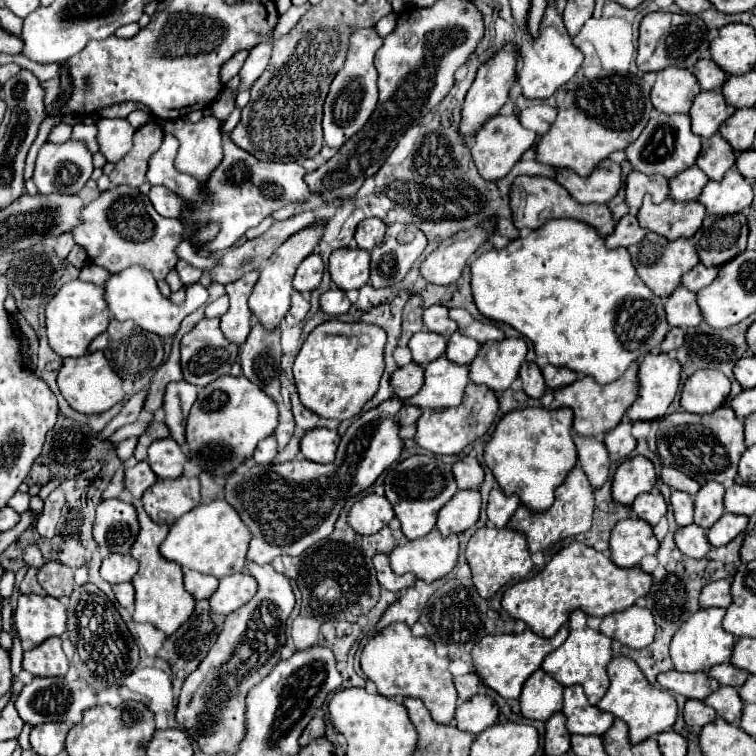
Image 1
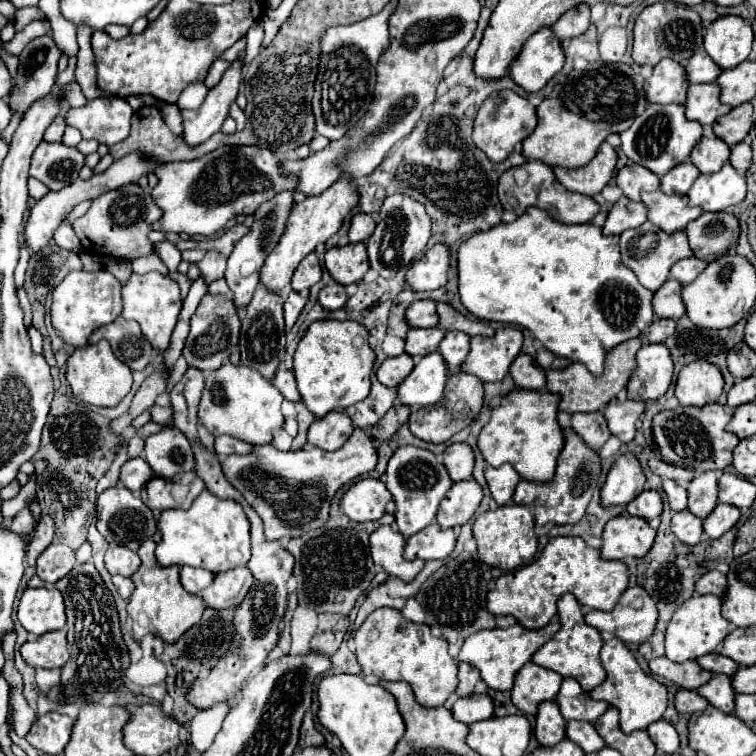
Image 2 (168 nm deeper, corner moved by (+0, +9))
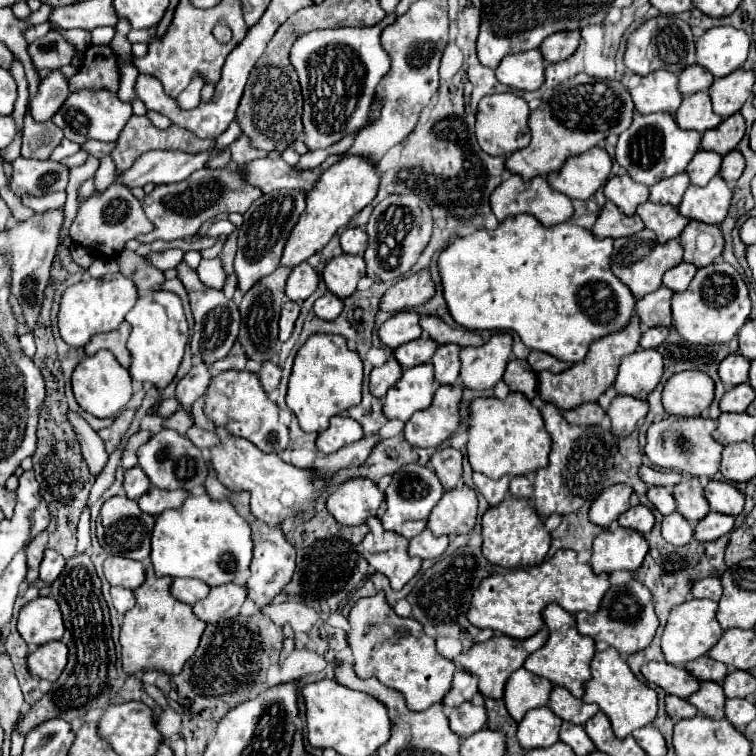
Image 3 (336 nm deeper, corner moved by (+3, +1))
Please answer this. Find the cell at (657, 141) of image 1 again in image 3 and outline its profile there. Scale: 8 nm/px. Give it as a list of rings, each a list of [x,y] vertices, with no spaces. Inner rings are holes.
[[[634,114],[634,120],[626,132],[620,134],[616,144],[616,162],[626,168],[634,182],[654,186],[662,178],[680,174],[694,158],[700,146],[700,134],[694,130],[680,130],[672,114]]]

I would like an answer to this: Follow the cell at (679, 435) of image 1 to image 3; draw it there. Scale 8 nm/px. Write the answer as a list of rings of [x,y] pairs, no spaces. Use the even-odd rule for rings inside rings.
[[[668,416],[660,422],[654,422],[648,428],[648,442],[644,452],[650,458],[650,462],[660,468],[688,472],[690,476],[712,478],[720,468],[720,456],[724,450],[724,446],[712,438],[714,428],[716,428],[716,422],[704,416],[696,416],[696,418]],[[662,440],[664,440],[664,446],[662,446]]]

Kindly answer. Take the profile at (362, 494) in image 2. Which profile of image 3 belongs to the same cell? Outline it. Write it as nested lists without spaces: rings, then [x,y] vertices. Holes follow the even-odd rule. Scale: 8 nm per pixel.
[[[352,478],[342,482],[326,500],[328,512],[346,526],[358,526],[366,518],[376,516],[384,494],[368,478]]]

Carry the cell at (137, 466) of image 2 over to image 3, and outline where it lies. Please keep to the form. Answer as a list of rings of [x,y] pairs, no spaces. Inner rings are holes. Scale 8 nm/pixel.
[[[134,466],[124,474],[124,490],[126,490],[128,498],[132,498],[132,500],[140,498],[148,488],[150,488],[150,480],[140,466]]]

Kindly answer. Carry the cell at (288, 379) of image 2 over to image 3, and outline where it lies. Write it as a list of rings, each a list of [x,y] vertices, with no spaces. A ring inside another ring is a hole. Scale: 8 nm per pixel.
[[[266,360],[266,362],[262,364],[262,368],[260,368],[260,374],[258,374],[260,384],[262,384],[262,388],[264,388],[266,392],[274,390],[274,388],[280,384],[280,376],[282,376],[282,372],[280,372],[280,368],[278,368],[272,360]]]

